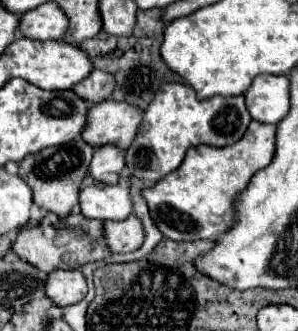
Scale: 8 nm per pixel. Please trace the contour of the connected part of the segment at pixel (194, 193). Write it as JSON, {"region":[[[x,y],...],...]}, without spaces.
{"region":[[[251,121],[243,139],[223,149],[197,145],[191,147],[177,171],[169,173],[153,187],[143,189],[153,223],[163,237],[173,241],[215,239],[233,223],[233,201],[247,187],[249,179],[267,167],[275,153],[275,125]]]}

